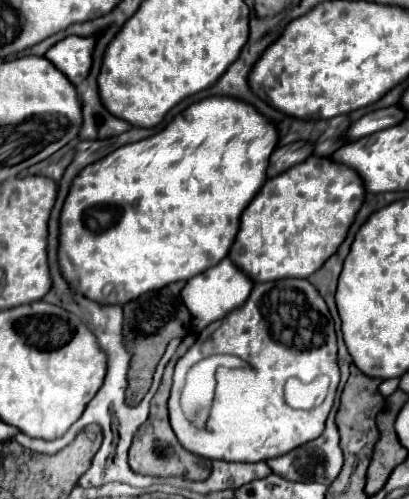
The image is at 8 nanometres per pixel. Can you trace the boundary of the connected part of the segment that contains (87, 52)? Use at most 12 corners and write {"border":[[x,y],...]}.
{"border":[[68,36],[46,52],[78,86],[90,74],[94,38]]}

